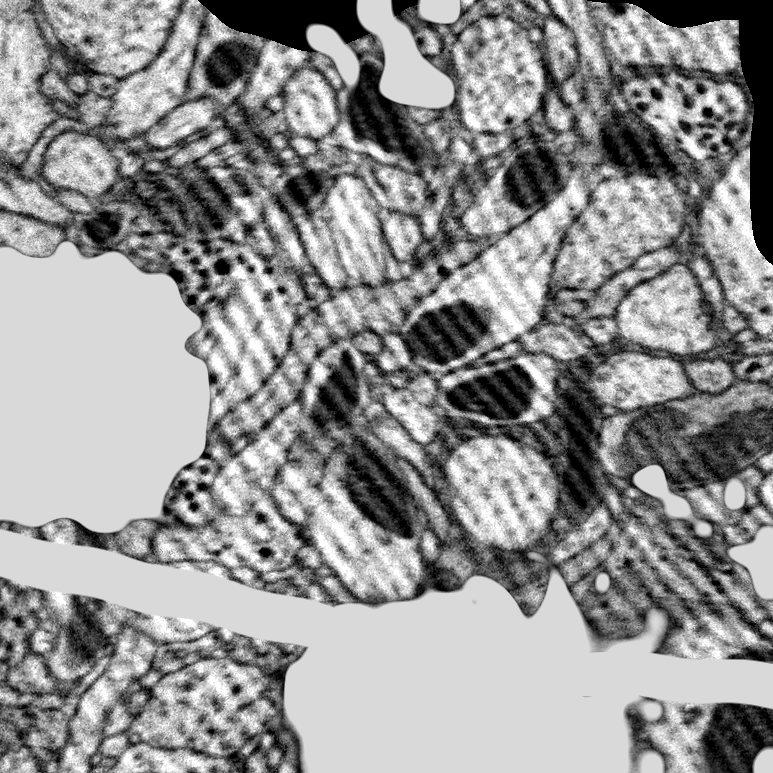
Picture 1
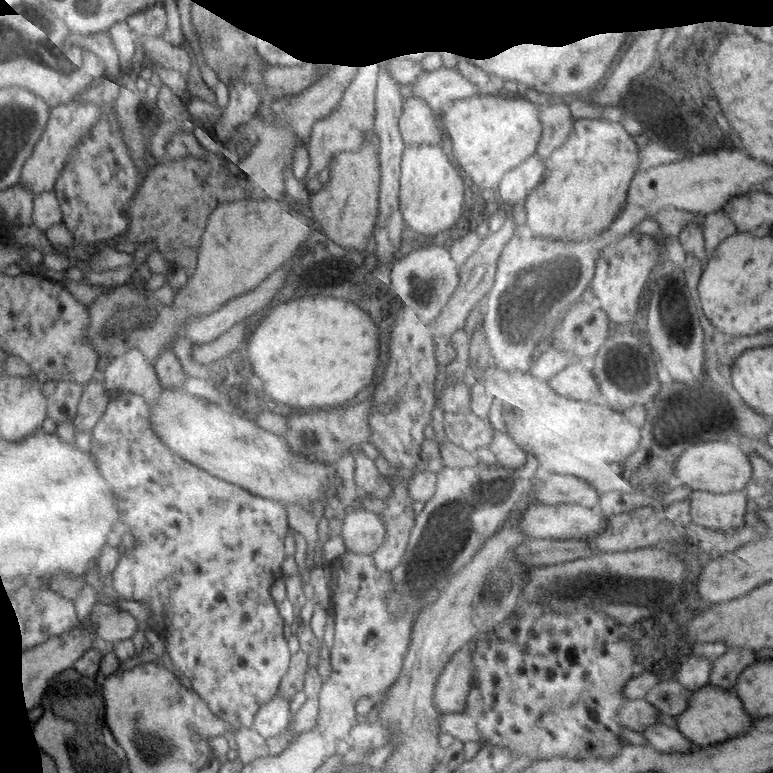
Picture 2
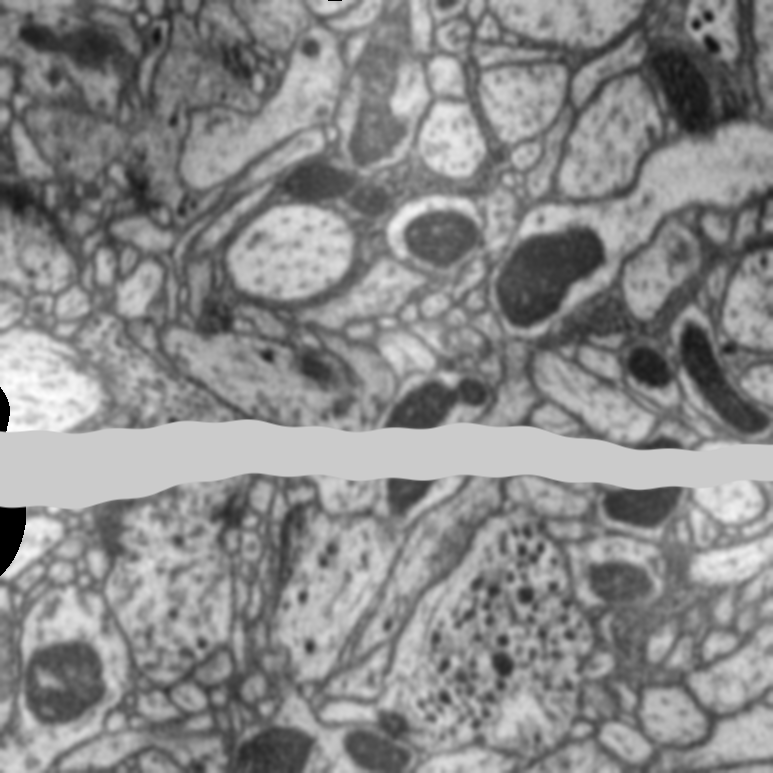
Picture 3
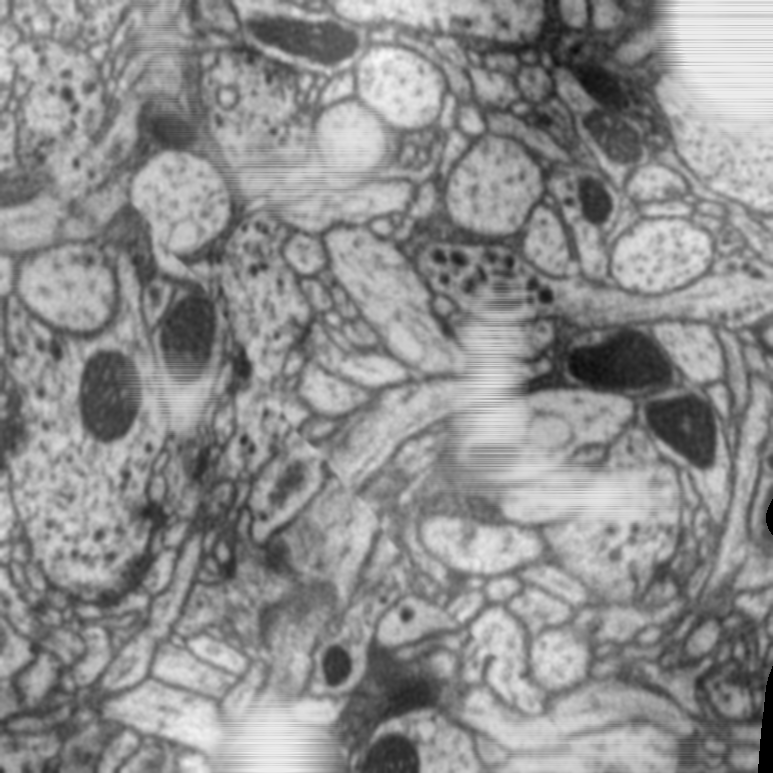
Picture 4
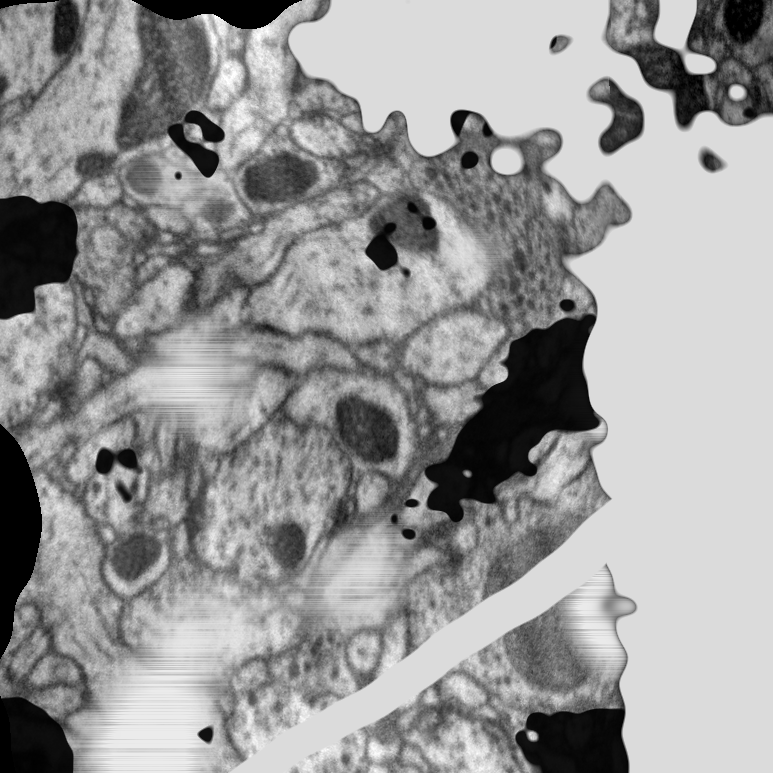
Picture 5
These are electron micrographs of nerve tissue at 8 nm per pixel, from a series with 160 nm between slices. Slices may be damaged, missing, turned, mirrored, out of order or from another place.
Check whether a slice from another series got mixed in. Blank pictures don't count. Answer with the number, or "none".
5

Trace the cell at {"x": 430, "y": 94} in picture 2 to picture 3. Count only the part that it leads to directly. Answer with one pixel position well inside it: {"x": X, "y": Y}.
{"x": 487, "y": 55}

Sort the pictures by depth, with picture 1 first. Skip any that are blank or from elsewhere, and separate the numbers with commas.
1, 3, 2, 4

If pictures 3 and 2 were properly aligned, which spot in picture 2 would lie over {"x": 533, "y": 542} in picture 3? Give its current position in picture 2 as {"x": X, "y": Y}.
{"x": 587, "y": 568}

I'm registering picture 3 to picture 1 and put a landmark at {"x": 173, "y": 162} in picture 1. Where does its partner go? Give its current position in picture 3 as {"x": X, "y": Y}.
{"x": 694, "y": 633}

